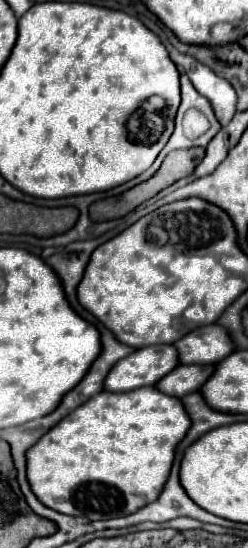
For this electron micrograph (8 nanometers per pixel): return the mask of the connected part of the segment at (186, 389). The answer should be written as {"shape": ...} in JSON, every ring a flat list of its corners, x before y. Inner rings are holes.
{"shape":[[179,365,167,377,163,377,155,387,173,397,185,397,199,391,203,383,213,375,215,365]]}

